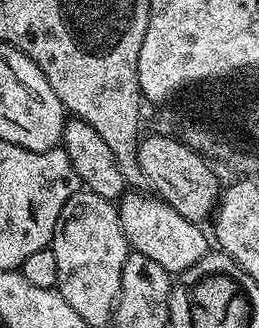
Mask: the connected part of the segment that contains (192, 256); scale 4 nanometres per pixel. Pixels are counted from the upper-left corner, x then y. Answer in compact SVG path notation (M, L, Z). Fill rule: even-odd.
M127 191L122 194L117 207L120 223L124 227L124 235L131 250L140 255L148 255L148 259L156 259L156 263L160 263L160 267L164 267L164 271L171 275L183 273L205 253L211 252L212 241L207 230L205 233L203 226L197 221L184 219L180 211L176 211L157 195Z

